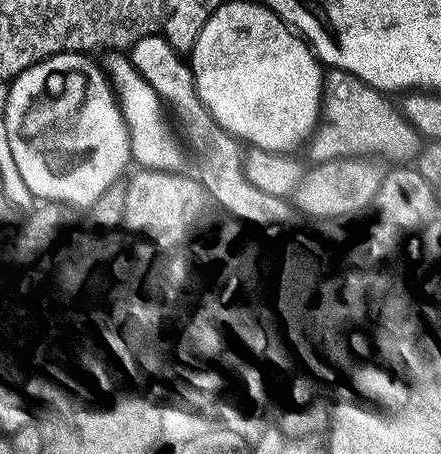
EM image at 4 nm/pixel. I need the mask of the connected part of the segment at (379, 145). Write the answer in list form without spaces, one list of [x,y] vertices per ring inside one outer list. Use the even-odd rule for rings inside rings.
[[[330,68],[322,81],[320,119],[308,141],[311,161],[319,164],[345,156],[387,156],[398,160],[394,162],[413,161],[420,147],[418,132],[386,100],[389,99],[377,88],[349,76],[344,70]]]

